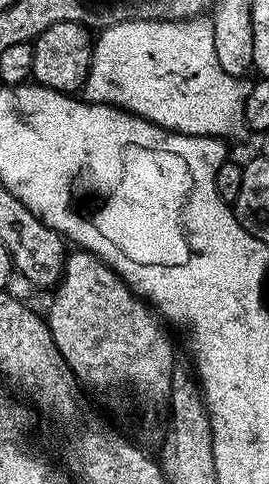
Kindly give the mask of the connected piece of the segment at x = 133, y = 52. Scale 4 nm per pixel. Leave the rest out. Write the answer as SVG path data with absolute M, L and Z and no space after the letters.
M205 17L188 18L181 22L121 22L105 27L99 34L102 35L99 38L97 35L92 46L90 71L84 83L85 101L117 106L119 110L127 110L129 114L146 118L176 134L223 140L247 137L244 116L247 83L220 68L220 60L216 60L214 27Z

